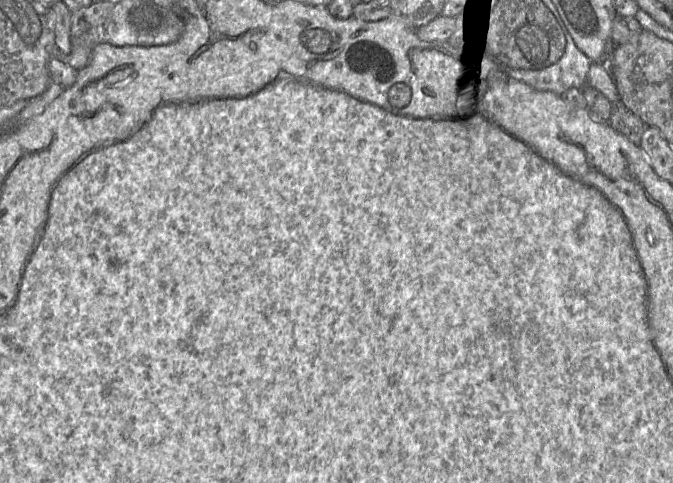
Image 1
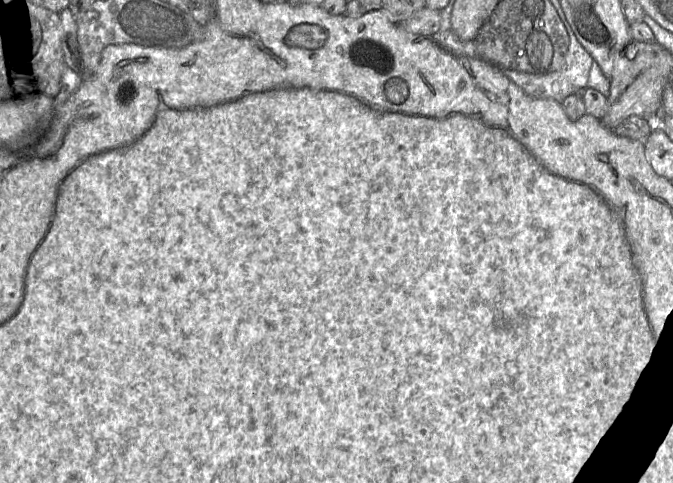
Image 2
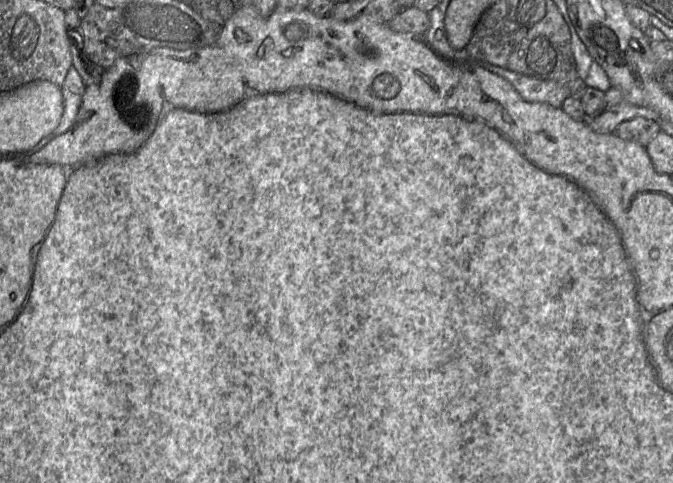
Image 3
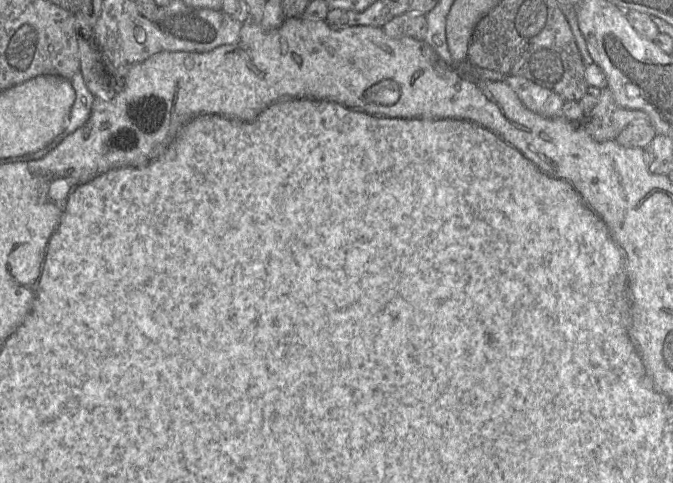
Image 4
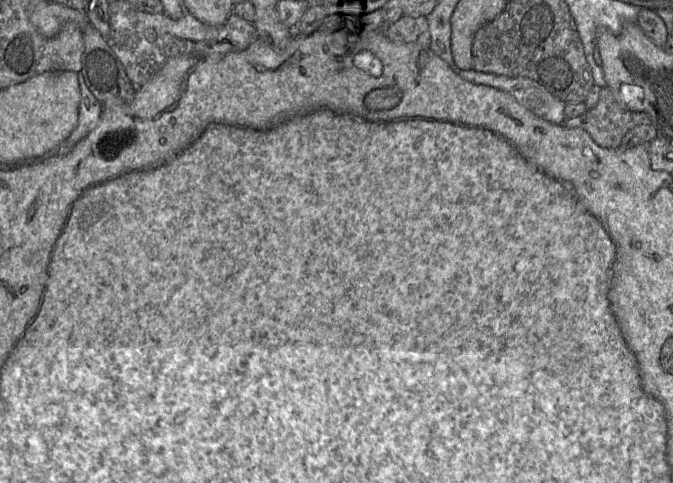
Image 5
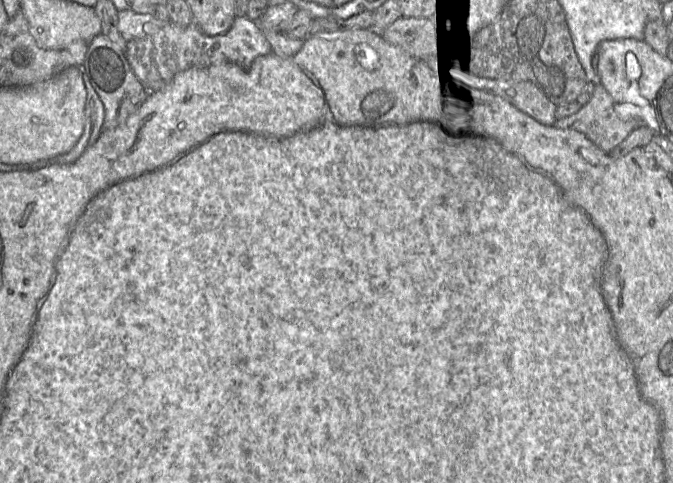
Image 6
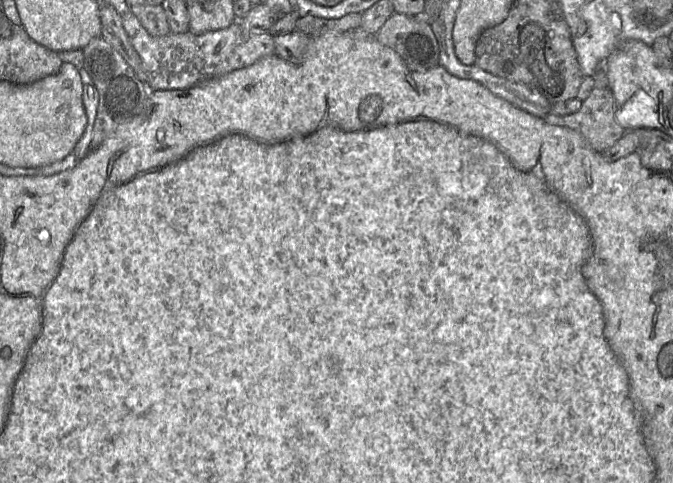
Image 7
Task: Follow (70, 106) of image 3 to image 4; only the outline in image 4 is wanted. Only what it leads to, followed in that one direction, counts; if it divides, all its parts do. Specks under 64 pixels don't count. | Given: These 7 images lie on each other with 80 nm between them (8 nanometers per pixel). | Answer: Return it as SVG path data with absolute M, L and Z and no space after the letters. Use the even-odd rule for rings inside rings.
M77 71L70 81L76 97L71 108L68 123L64 131L59 135L62 138L74 132L88 120L95 98L85 85L81 71Z

